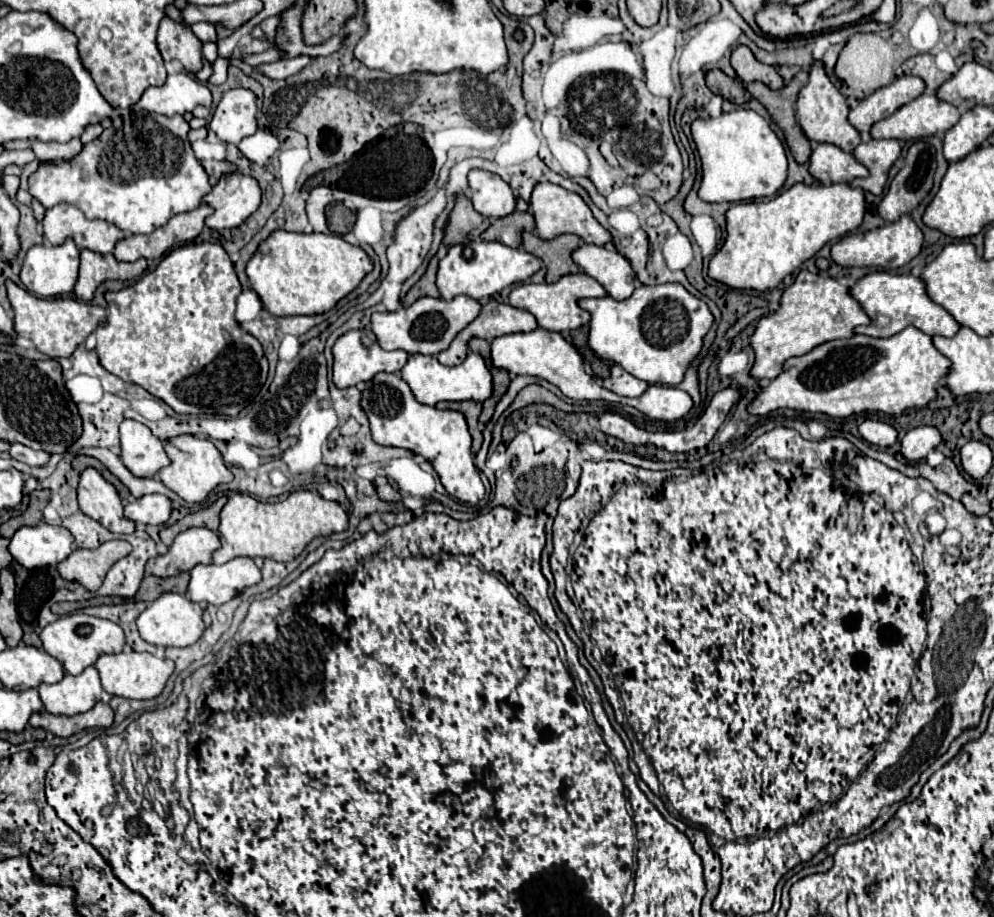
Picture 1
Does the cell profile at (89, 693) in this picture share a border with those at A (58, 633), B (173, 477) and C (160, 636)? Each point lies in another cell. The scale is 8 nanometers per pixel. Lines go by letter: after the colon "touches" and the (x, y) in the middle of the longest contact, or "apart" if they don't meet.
A: touches (80, 672)
B: apart
C: apart

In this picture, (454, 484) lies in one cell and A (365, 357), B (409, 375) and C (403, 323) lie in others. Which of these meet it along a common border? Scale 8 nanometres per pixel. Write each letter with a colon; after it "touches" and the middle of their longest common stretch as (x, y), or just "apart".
A: touches (379, 372)
B: touches (413, 393)
C: apart

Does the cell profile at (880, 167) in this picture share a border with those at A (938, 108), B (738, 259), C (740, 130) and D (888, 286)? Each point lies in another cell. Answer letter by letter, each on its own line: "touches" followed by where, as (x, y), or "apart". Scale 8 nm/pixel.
A: touches (885, 138)
B: touches (857, 186)
C: apart
D: apart

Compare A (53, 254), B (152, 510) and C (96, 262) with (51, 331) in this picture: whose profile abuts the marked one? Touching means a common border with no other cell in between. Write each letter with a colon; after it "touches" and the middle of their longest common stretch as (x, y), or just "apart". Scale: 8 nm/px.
A: touches (43, 297)
B: apart
C: touches (80, 299)

